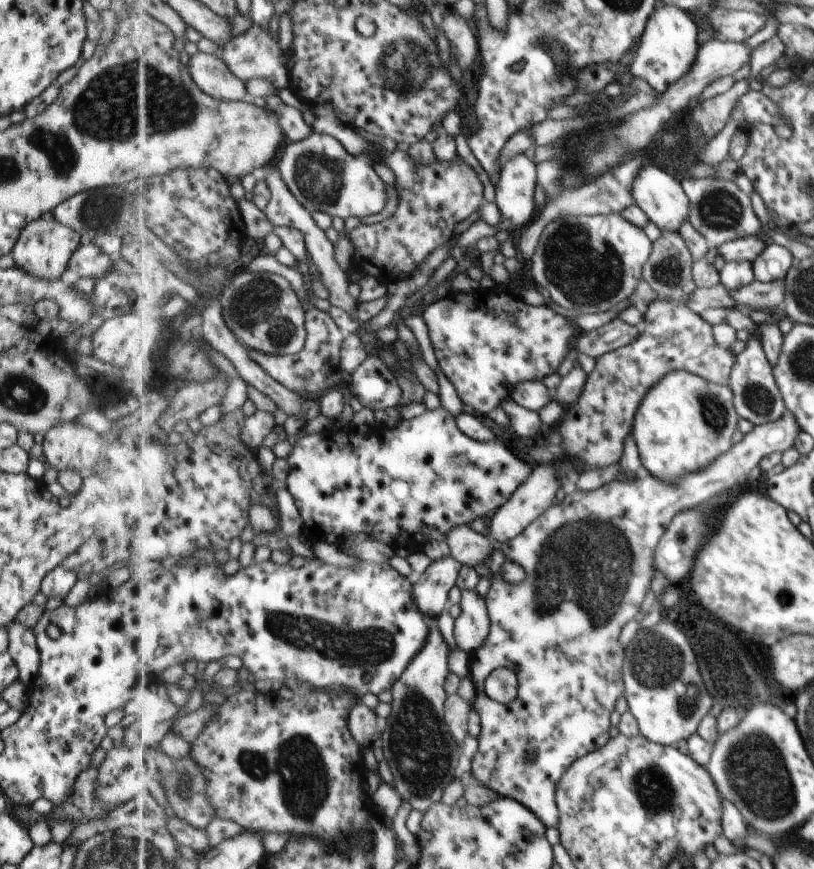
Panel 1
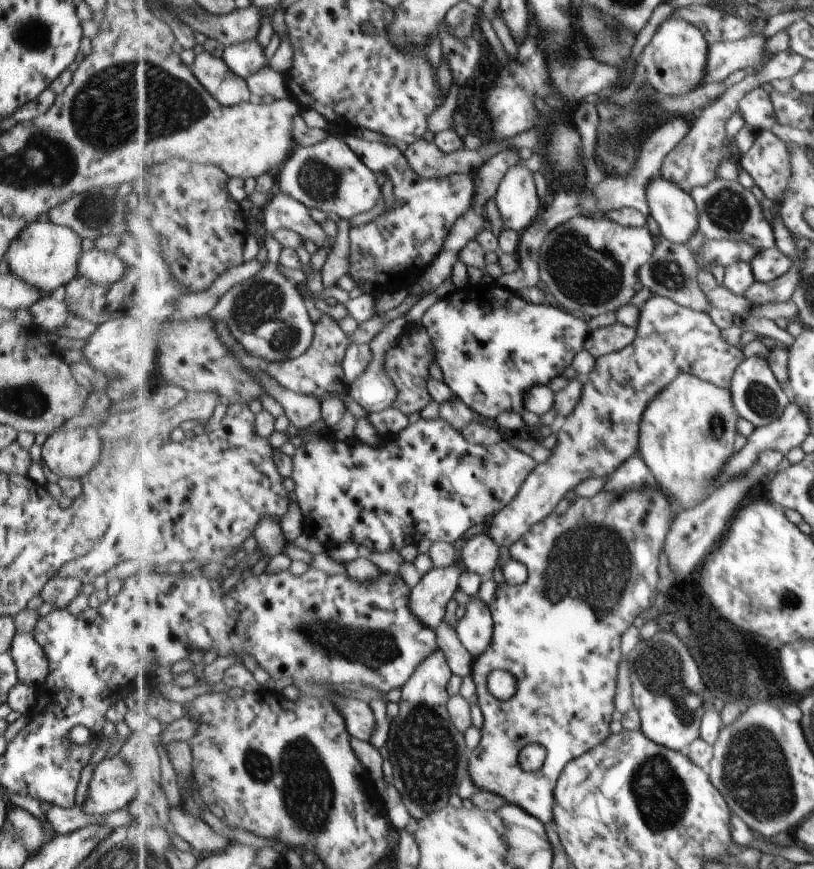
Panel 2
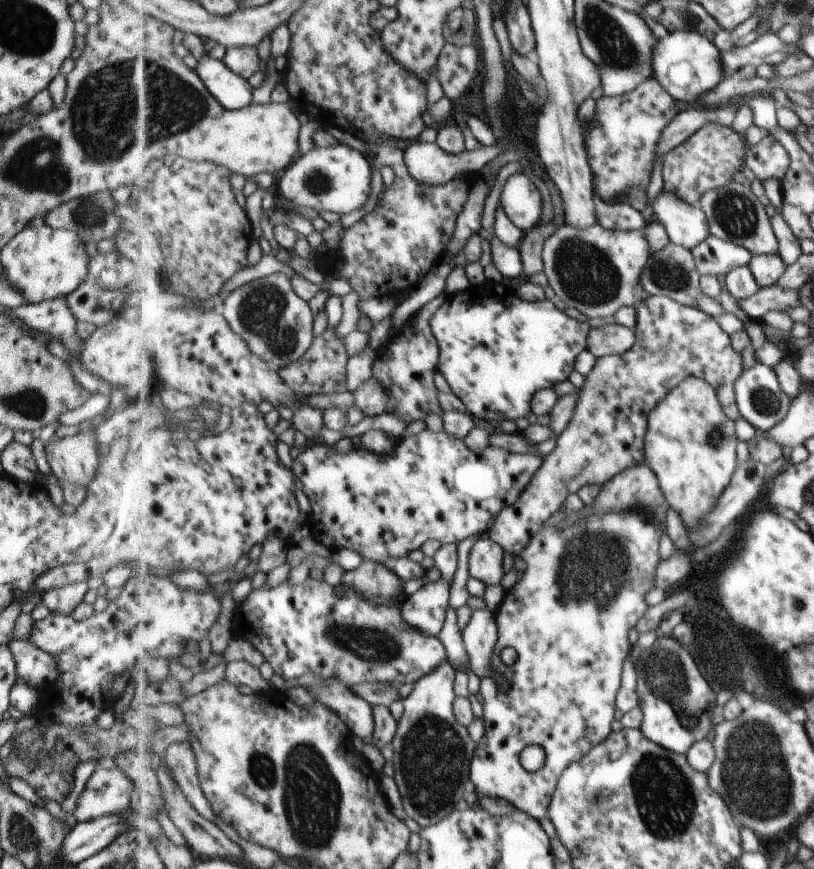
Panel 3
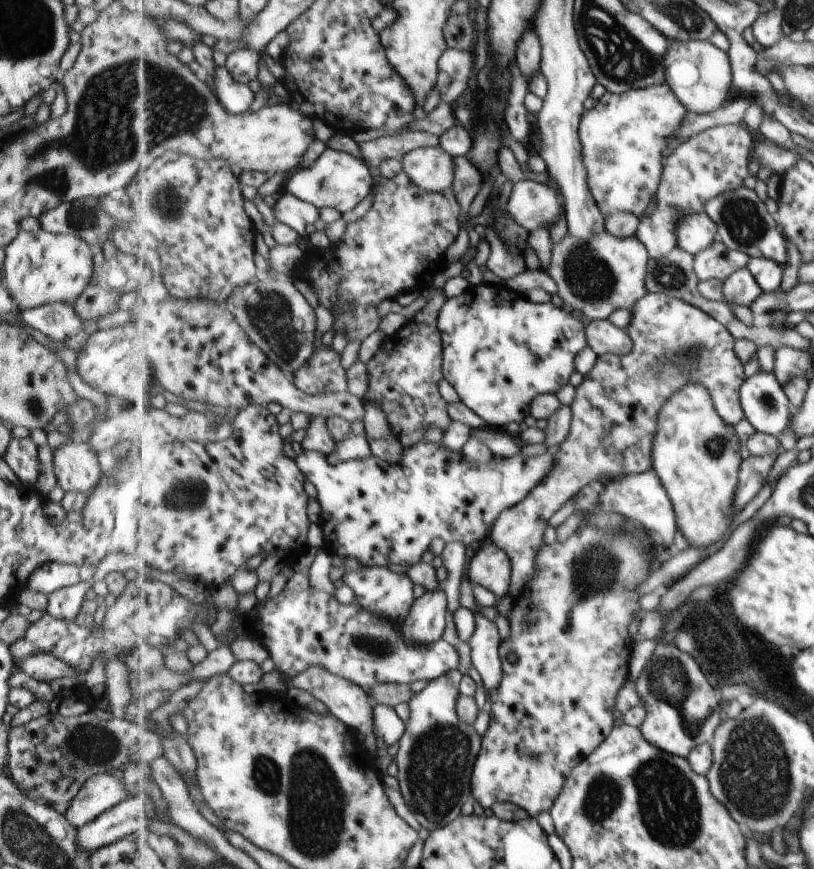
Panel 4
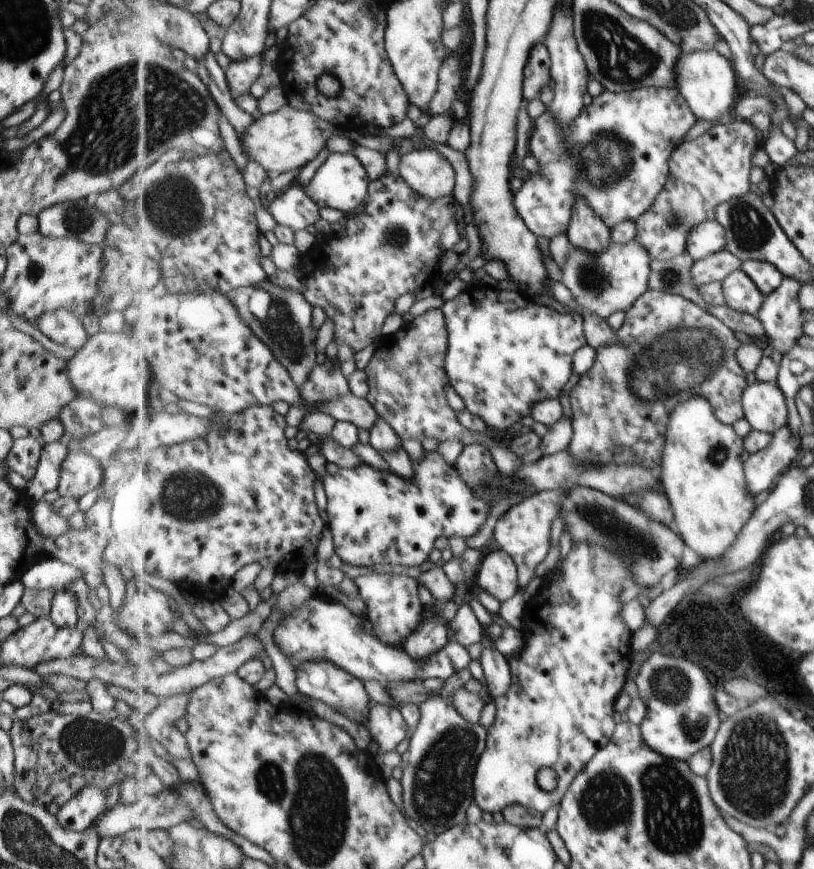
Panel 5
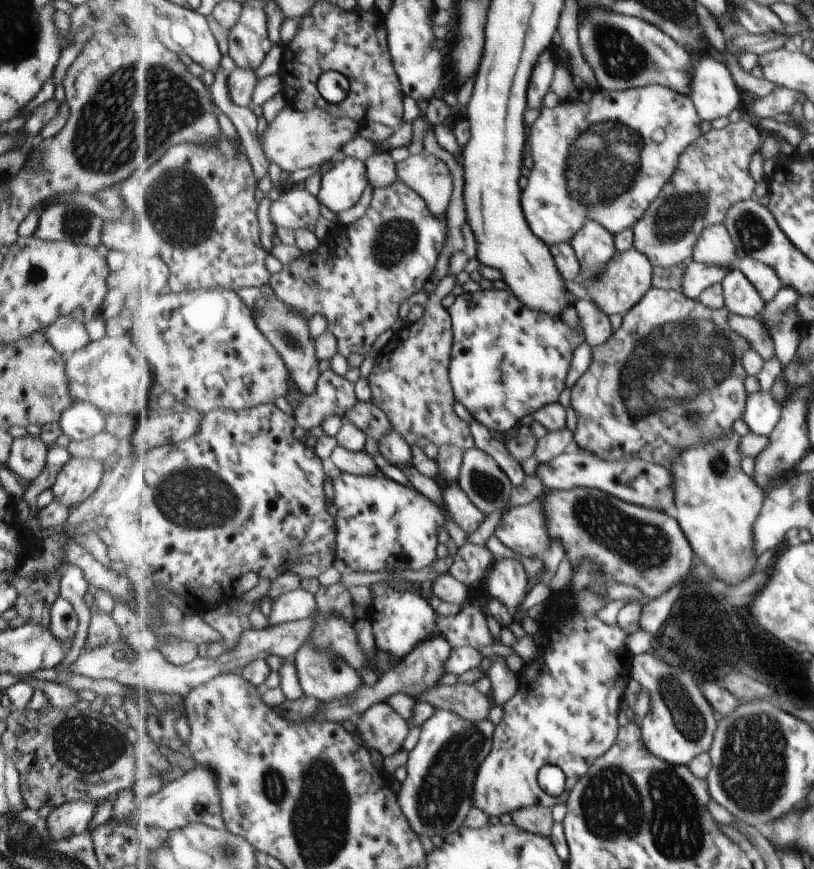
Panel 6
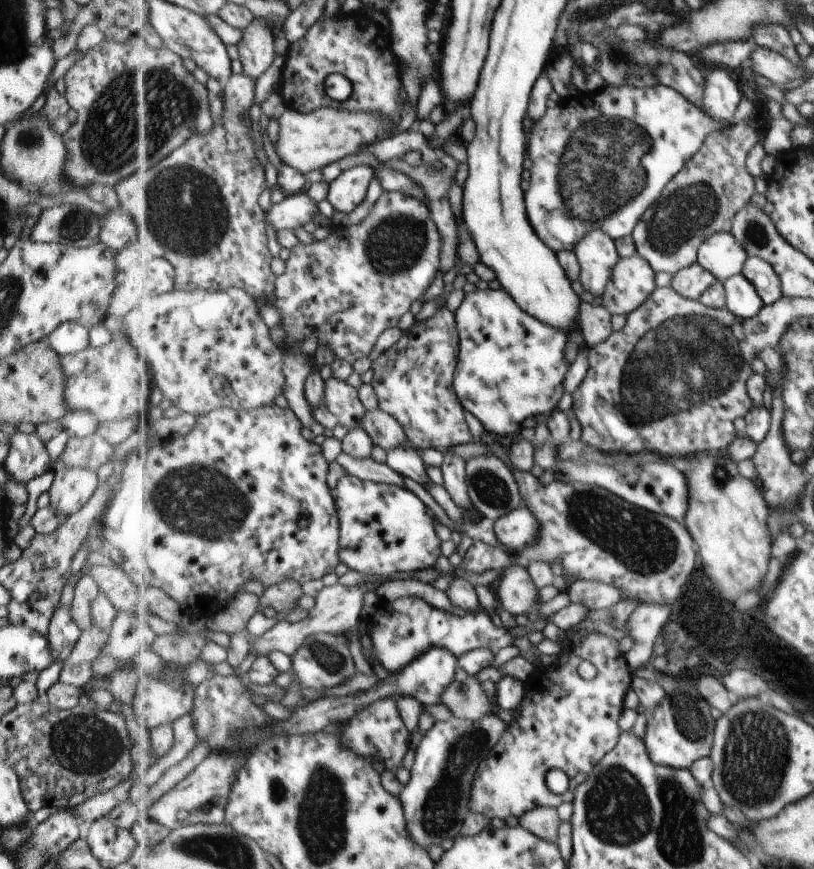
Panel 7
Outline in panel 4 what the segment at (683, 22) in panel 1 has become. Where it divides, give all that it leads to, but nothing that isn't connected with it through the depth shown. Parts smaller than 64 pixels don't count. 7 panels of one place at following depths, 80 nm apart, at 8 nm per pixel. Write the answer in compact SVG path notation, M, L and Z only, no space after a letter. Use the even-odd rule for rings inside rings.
M684 34L678 36L677 40L671 40L668 55L663 60L666 70L666 83L677 93L681 102L691 113L713 113L717 109L729 104L731 98L731 88L733 84L732 61L728 53L717 48L709 41L695 40L688 38Z

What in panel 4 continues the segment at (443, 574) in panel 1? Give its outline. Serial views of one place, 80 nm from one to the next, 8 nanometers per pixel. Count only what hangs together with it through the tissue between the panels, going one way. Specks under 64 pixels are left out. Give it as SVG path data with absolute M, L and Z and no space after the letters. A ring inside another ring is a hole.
M443 590L426 591L416 599L402 635L413 645L430 645L440 641L447 630L448 596Z

